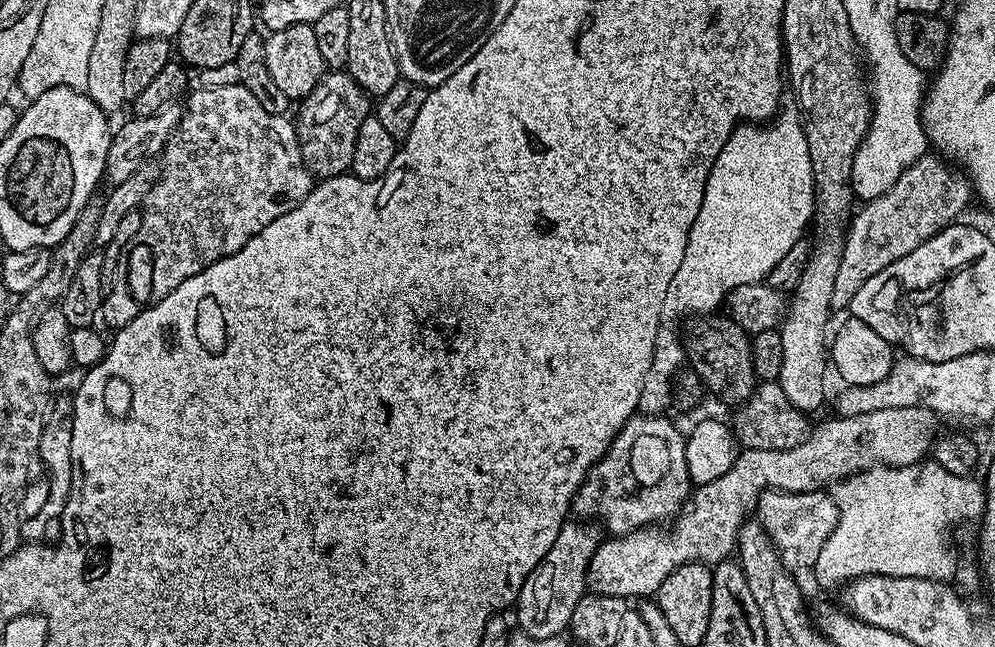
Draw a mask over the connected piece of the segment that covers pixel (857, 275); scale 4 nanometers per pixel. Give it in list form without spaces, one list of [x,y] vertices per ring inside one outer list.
[[[936,154],[918,158],[918,162],[907,168],[886,194],[867,201],[861,207],[864,209],[853,215],[844,237],[842,263],[838,265],[834,281],[833,309],[847,309],[854,294],[858,294],[874,274],[882,274],[886,266],[898,262],[898,258],[906,258],[910,250],[922,246],[922,242],[948,225],[957,223],[971,200],[974,200],[972,181],[963,171]]]

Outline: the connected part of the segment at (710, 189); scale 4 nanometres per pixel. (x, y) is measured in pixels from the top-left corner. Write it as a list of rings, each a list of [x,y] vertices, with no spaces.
[[[795,107],[786,108],[771,122],[737,124],[726,146],[722,146],[722,154],[718,154],[710,170],[702,206],[698,210],[698,218],[694,218],[690,238],[686,242],[686,258],[682,258],[682,266],[678,266],[678,274],[674,274],[674,282],[670,282],[670,290],[666,294],[664,306],[669,313],[715,313],[719,309],[716,307],[719,304],[721,307],[727,301],[728,293],[738,286],[746,282],[767,281],[770,270],[774,270],[774,266],[790,254],[807,228],[809,231],[816,206],[810,146],[806,146],[804,121],[800,119],[799,111]]]

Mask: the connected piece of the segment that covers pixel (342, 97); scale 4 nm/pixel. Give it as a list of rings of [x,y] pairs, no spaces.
[[[328,70],[311,94],[299,101],[298,107],[300,113],[294,116],[294,123],[304,165],[316,178],[345,175],[352,167],[358,130],[362,130],[362,122],[370,114],[368,93],[354,82],[347,70]]]

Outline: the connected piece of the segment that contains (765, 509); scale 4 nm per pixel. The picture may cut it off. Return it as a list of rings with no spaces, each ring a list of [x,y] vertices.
[[[824,490],[763,492],[758,505],[758,519],[772,539],[772,545],[778,550],[784,565],[789,572],[796,574],[799,568],[811,569],[818,554],[822,554],[822,546],[826,546],[826,538],[830,538],[838,522],[838,506],[835,499]]]

